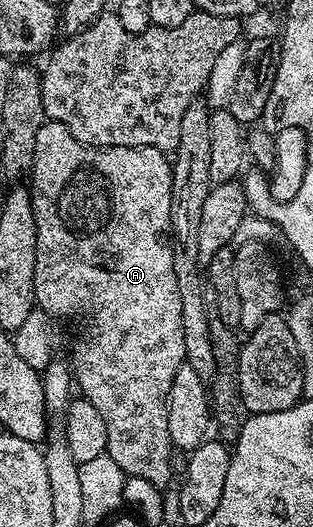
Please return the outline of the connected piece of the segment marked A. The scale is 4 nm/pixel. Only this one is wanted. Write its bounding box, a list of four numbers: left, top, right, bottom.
[28,119,186,489]

